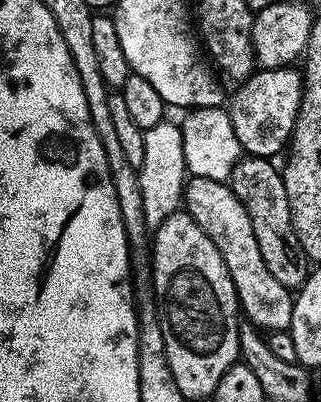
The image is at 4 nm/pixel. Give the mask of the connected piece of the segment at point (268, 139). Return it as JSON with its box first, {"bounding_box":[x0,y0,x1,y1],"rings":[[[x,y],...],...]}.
{"bounding_box":[228,67,304,157],"rings":[[[259,67],[249,79],[237,85],[238,93],[228,100],[228,111],[236,142],[240,142],[246,156],[277,157],[277,152],[287,147],[294,134],[296,118],[302,105],[304,76],[297,67]]]}

